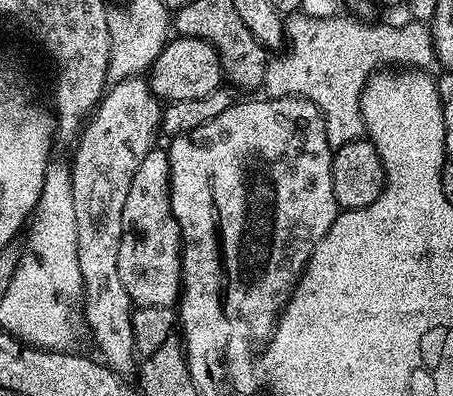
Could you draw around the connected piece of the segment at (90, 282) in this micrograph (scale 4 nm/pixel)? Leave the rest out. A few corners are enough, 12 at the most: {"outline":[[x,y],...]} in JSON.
{"outline":[[117,81],[70,165],[82,317],[103,364],[138,369],[118,275],[122,207],[162,102]]}

